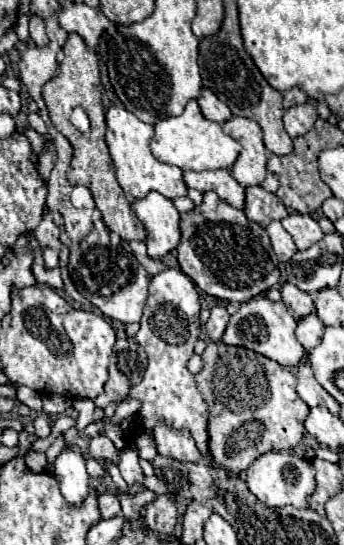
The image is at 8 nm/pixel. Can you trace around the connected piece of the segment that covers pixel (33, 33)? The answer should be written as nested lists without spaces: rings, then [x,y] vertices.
[[[32,16],[32,18],[30,18],[30,38],[34,40],[36,46],[46,46],[46,44],[48,44],[44,20],[42,20],[40,16]]]

